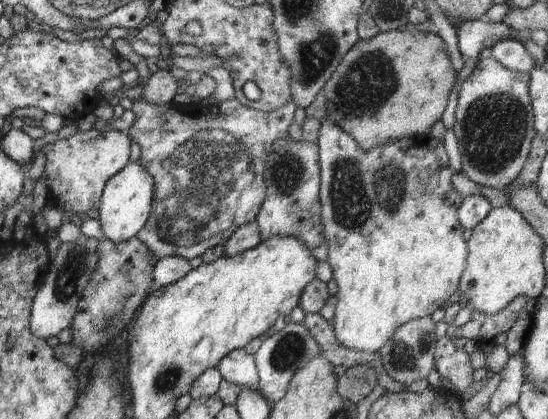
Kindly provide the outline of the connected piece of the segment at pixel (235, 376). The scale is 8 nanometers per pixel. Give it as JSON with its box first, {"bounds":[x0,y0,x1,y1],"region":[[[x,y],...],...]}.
{"bounds":[216,348,259,391],"region":[[[243,348],[226,354],[216,368],[223,379],[237,384],[240,388],[246,387],[255,391],[259,388],[255,358],[244,352]]]}

